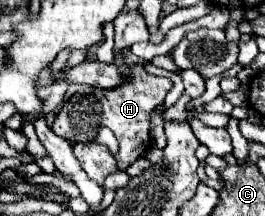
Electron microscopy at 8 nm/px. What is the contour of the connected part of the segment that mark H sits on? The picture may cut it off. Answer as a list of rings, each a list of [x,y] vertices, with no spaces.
[[[135,64],[125,74],[125,82],[117,88],[111,88],[111,90],[99,90],[93,86],[77,88],[77,92],[65,102],[65,106],[57,114],[53,122],[53,132],[71,144],[77,144],[77,142],[89,142],[91,138],[95,138],[101,126],[111,128],[119,142],[119,152],[115,156],[117,166],[121,170],[127,170],[131,162],[141,158],[151,148],[151,138],[149,138],[151,112],[163,102],[171,86],[173,82],[169,78],[149,76],[143,66]]]

